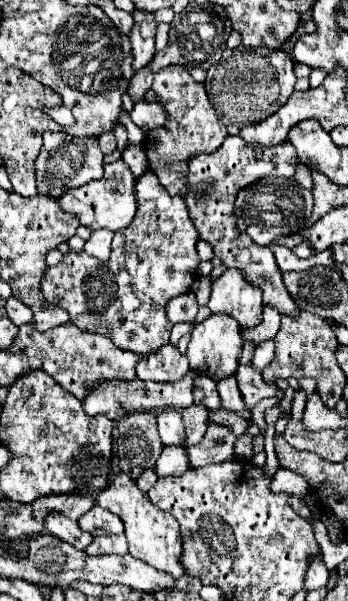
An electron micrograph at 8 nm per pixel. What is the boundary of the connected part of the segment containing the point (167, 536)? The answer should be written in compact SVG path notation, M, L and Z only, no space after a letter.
M128 474L114 476L108 488L104 488L98 496L98 506L110 510L112 514L120 516L120 520L126 524L126 538L130 544L130 554L134 558L144 560L152 568L166 572L174 578L184 576L186 572L182 570L180 556L182 556L182 538L180 538L180 528L178 522L164 510L158 510L152 506L148 496L138 490L138 486L130 480Z

